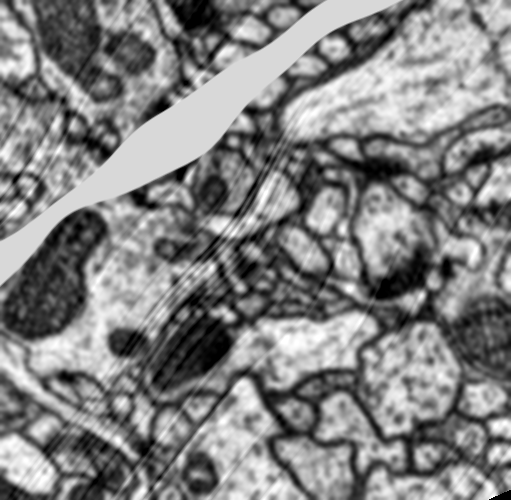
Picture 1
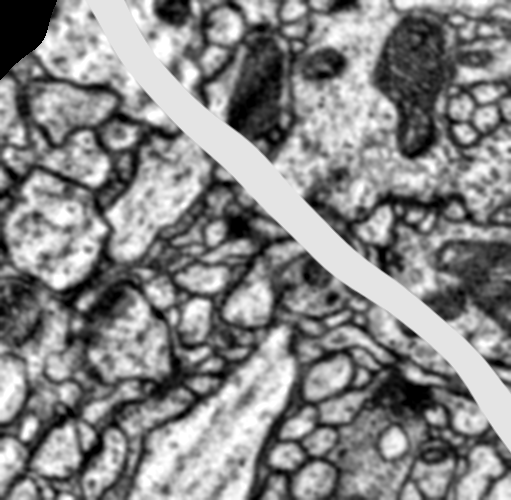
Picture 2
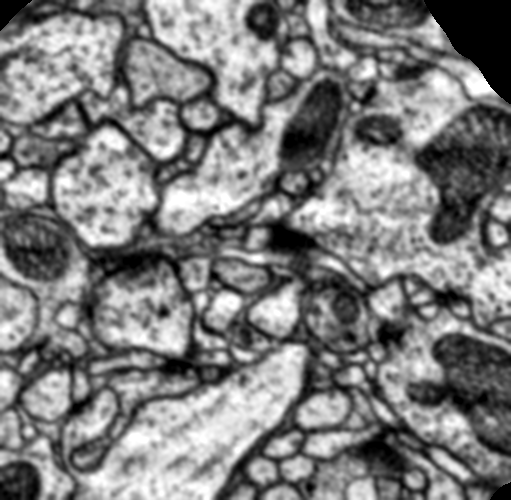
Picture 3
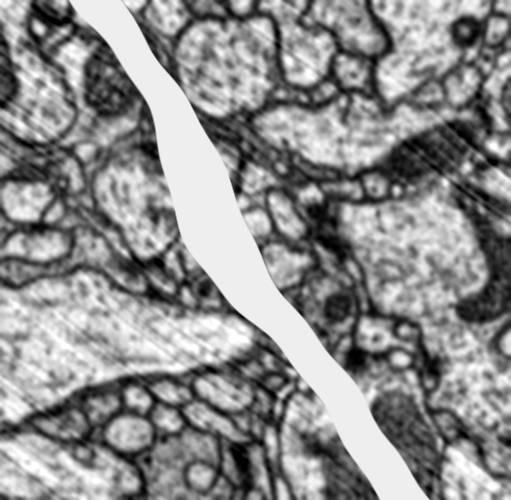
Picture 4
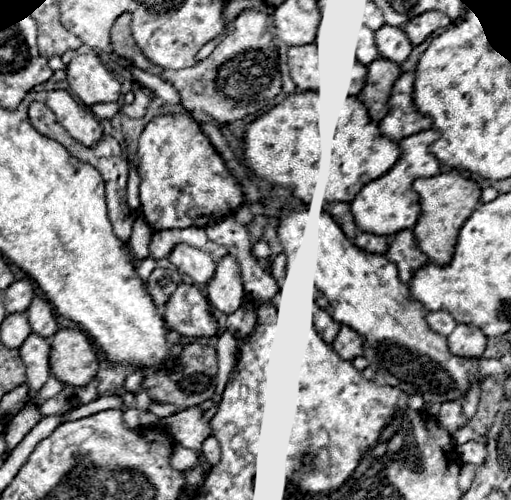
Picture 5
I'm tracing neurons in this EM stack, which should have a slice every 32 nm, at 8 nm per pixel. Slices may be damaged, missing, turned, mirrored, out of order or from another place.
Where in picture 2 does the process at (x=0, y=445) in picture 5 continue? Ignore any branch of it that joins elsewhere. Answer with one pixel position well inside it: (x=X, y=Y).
(x=435, y=413)

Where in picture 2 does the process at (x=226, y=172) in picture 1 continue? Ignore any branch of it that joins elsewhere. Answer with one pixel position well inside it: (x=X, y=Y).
(x=313, y=285)

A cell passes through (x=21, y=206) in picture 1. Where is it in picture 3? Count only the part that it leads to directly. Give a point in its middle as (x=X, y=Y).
(x=504, y=208)

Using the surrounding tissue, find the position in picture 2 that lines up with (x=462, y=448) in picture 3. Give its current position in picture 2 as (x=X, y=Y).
(x=494, y=349)

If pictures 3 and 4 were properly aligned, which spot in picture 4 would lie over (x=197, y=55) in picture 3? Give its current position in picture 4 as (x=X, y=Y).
(x=387, y=20)

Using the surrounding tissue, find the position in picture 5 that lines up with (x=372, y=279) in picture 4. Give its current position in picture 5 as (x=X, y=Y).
(x=236, y=392)

